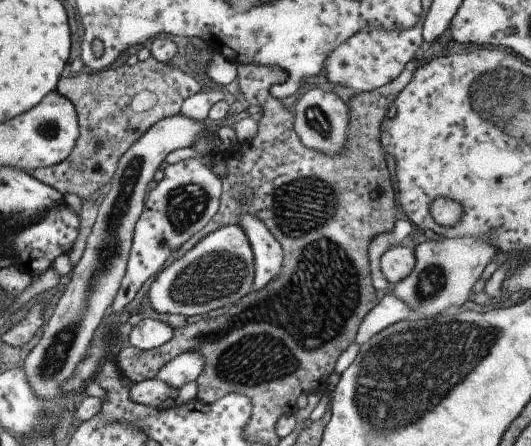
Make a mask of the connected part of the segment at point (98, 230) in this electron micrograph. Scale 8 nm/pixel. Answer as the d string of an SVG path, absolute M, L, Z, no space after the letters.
M178 112L150 126L120 158L110 181L110 191L98 208L85 252L73 267L72 280L67 284L50 321L42 329L40 341L24 361L27 382L42 400L55 402L61 397L61 386L74 375L78 364L87 355L88 346L96 337L96 329L113 304L127 268L135 223L144 211L146 189L154 173L164 167L166 155L182 147L194 146L203 136L208 136L209 131L204 120L195 120Z

